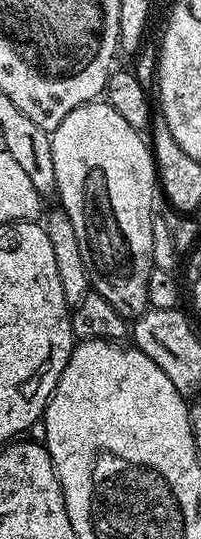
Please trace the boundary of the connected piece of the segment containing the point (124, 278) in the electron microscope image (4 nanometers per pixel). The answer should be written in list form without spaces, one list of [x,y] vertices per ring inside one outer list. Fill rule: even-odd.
[[[96,100],[87,102],[81,108],[73,108],[57,128],[50,131],[51,143],[53,144],[53,170],[55,172],[55,187],[57,189],[57,198],[60,198],[60,205],[69,216],[73,224],[73,232],[77,232],[77,244],[81,244],[81,260],[85,260],[87,275],[91,281],[91,290],[101,295],[111,307],[120,314],[122,318],[134,320],[141,317],[148,310],[147,297],[149,296],[149,272],[155,269],[153,260],[153,224],[151,219],[155,206],[155,194],[157,198],[157,171],[155,169],[155,155],[149,145],[148,139],[140,131],[133,128],[107,103],[105,100]]]

